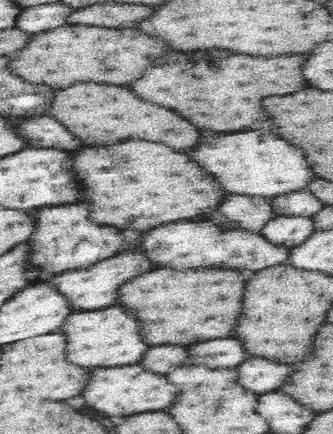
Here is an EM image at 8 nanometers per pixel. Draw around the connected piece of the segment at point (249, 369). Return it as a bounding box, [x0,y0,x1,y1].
[233,357,289,393]

